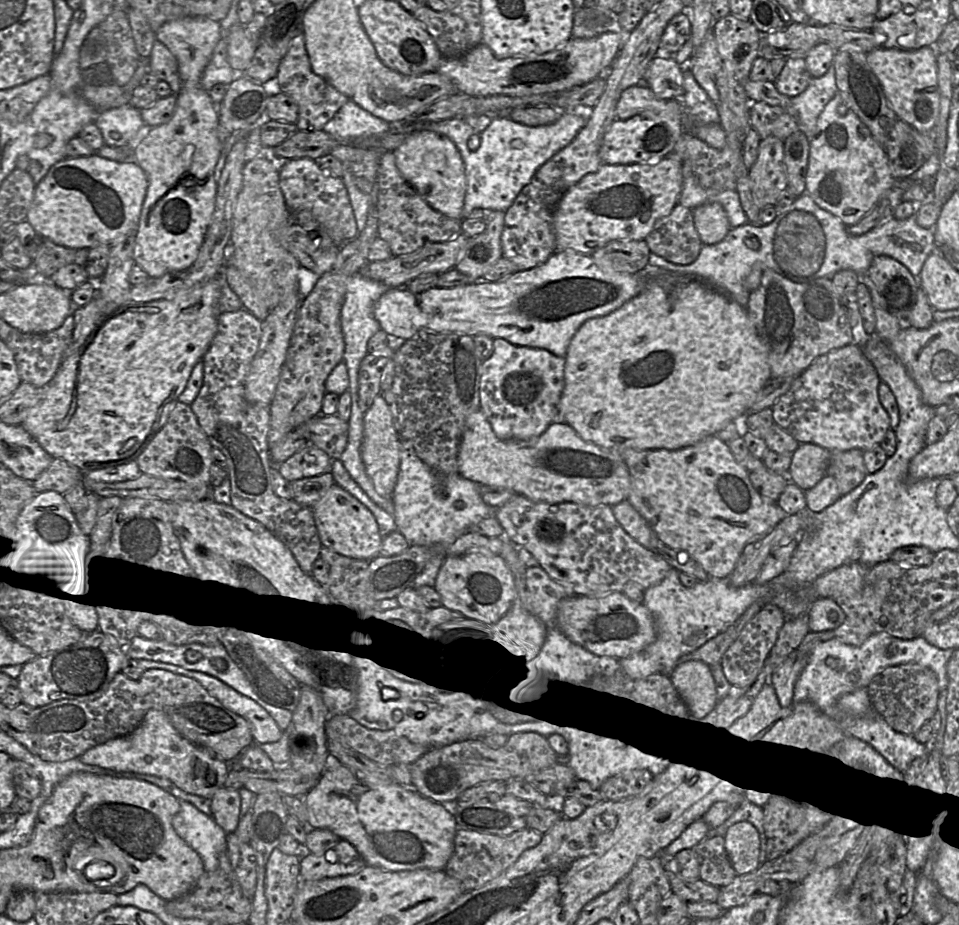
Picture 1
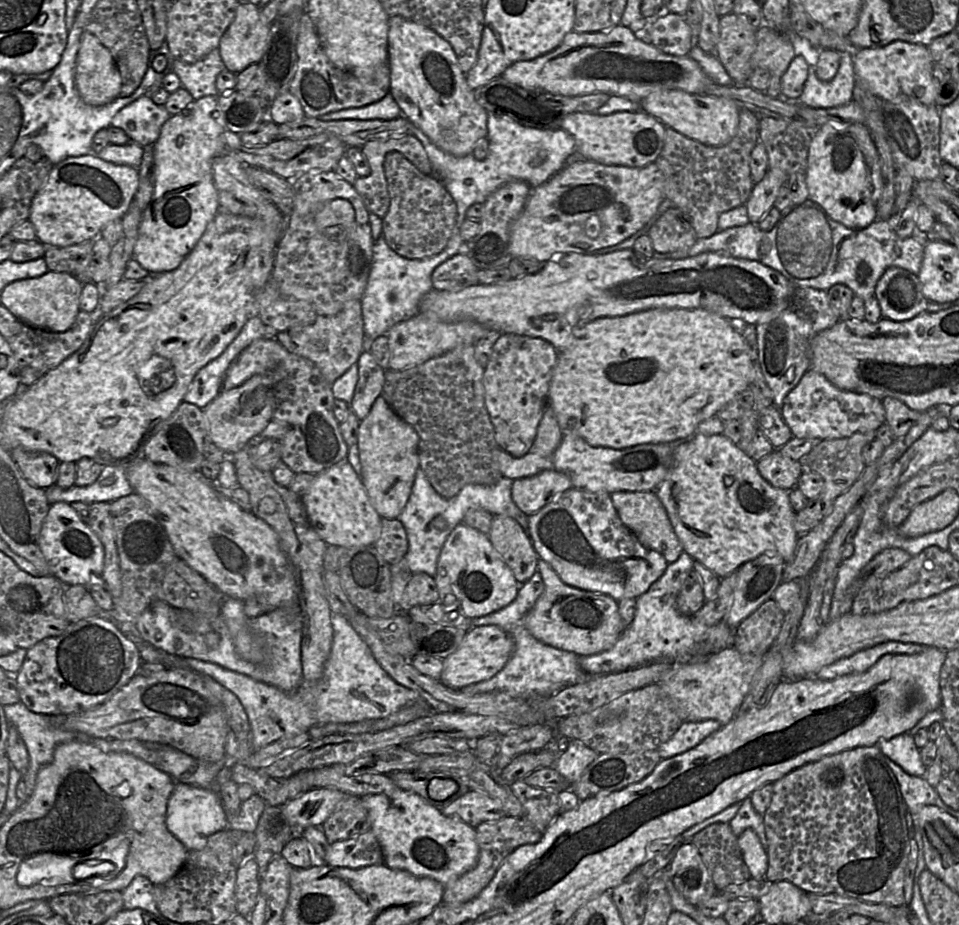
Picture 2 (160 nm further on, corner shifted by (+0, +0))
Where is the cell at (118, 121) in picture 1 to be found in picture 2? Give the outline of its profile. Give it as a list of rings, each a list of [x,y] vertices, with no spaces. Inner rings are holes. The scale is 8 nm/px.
[[[143,95],[121,109],[113,117],[111,126],[121,128],[130,137],[132,143],[144,147],[155,143],[162,126],[170,117],[164,105],[157,105]]]

